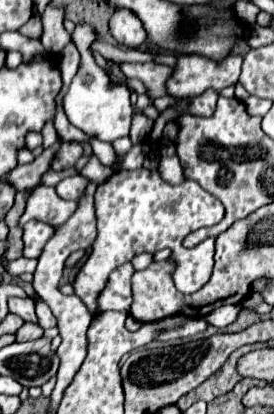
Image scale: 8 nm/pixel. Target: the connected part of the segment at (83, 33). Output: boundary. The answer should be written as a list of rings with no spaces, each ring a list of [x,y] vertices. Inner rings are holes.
[[[82,21],[76,25],[74,33],[72,33],[72,41],[78,47],[80,55],[82,55],[82,67],[76,73],[76,77],[72,79],[68,93],[64,95],[64,113],[68,117],[68,121],[78,127],[80,131],[84,131],[90,139],[100,139],[100,141],[108,141],[112,143],[118,137],[126,137],[130,133],[130,117],[134,115],[132,103],[130,103],[130,91],[124,85],[118,87],[110,87],[110,79],[108,75],[96,65],[92,53],[88,51],[88,45],[96,39],[96,31],[90,23]]]

